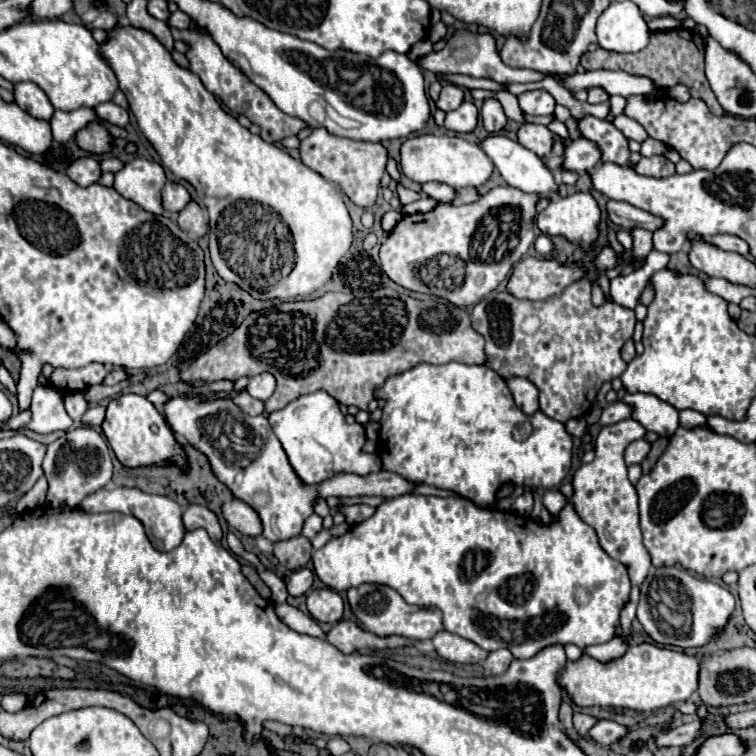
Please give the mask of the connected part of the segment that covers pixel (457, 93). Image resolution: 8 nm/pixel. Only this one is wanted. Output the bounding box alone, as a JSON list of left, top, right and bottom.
[436,83,464,113]

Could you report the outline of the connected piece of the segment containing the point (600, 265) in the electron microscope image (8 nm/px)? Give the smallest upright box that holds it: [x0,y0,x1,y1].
[592,247,616,269]

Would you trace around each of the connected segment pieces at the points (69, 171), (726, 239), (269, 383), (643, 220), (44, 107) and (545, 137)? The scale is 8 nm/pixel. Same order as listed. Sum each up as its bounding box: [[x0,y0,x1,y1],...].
[[66,157,102,187],[710,235,748,257],[250,373,276,401],[606,199,662,231],[14,81,54,119],[518,123,552,159]]

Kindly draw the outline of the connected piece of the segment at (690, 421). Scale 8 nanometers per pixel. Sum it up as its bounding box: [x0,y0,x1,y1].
[680,409,706,427]

